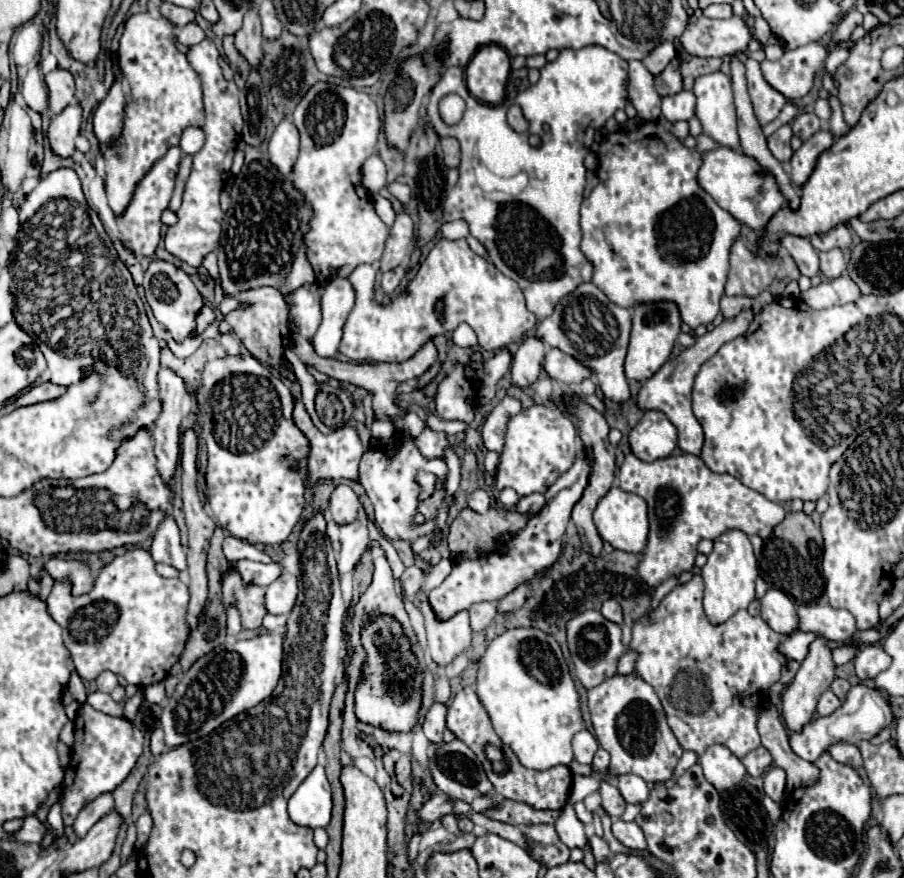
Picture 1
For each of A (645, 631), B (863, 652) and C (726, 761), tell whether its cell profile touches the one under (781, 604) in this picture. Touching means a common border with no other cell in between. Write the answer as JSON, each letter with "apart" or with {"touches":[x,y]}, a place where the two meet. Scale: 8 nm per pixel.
{"A":{"touches":[771,627]},"B":"apart","C":"apart"}

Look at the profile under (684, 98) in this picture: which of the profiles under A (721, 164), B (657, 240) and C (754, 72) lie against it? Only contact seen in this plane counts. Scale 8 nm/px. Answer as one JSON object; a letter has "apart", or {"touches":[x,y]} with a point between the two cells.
{"A":"apart","B":{"touches":[667,120]},"C":"apart"}

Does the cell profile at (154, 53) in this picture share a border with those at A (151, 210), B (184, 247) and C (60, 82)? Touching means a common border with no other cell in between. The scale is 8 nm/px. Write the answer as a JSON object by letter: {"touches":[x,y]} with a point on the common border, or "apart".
{"A":{"touches":[142,177]},"B":{"touches":[200,86]},"C":"apart"}

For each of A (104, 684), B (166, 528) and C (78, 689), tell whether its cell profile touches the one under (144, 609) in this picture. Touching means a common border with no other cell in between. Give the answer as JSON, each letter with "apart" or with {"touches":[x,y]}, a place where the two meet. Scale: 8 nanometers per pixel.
{"A":{"touches":[104,671]},"B":{"touches":[152,557]},"C":{"touches":[79,676]}}

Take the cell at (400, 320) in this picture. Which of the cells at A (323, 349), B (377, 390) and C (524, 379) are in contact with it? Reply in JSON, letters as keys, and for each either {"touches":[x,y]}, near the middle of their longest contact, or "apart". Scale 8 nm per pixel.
{"A":{"touches":[348,315]},"B":{"touches":[389,362]},"C":{"touches":[524,336]}}

